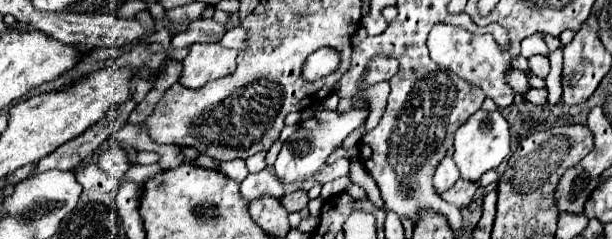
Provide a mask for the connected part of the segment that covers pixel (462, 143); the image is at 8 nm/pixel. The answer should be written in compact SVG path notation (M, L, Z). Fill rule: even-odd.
M477 110L473 118L469 118L459 130L455 132L455 164L461 170L461 178L465 180L479 180L479 176L487 170L495 170L503 158L509 154L509 124L503 118L501 112L487 112L487 110Z

